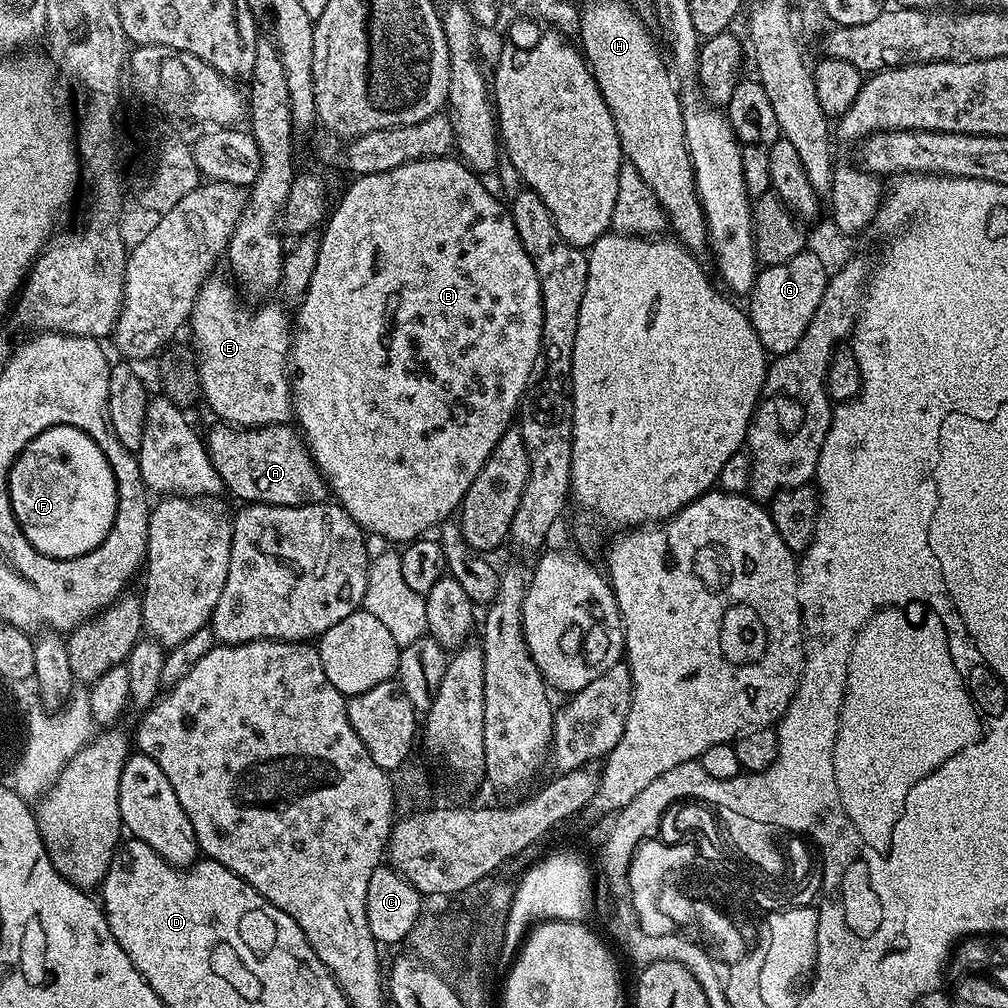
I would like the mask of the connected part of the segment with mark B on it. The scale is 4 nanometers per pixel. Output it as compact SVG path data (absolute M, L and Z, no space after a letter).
M439 156L433 160L415 160L406 166L398 166L389 172L370 174L369 176L353 179L354 182L345 190L344 197L337 204L335 201L334 207L319 233L318 266L314 266L314 278L310 278L310 286L299 301L298 307L300 309L297 310L296 316L294 312L292 351L290 353L290 364L294 369L294 375L291 377L290 383L292 385L292 411L295 423L298 425L298 431L304 437L304 442L308 445L318 470L324 476L324 481L328 483L335 503L344 508L346 514L350 514L350 518L354 518L354 522L359 528L363 528L365 533L372 535L373 532L374 535L381 536L384 540L411 542L421 539L425 534L431 533L428 531L432 527L433 531L459 509L461 502L464 501L466 490L470 490L470 482L474 482L474 478L478 478L478 470L482 470L486 458L490 458L494 446L498 446L498 438L502 438L502 434L506 434L513 427L518 416L520 399L528 391L529 384L533 383L536 365L542 355L540 351L540 343L542 342L542 294L538 286L538 274L534 274L534 262L530 262L530 254L526 254L526 250L518 238L518 230L514 226L514 218L509 205L505 201L503 204L480 180L483 179L473 172L463 160L449 158L448 156Z

